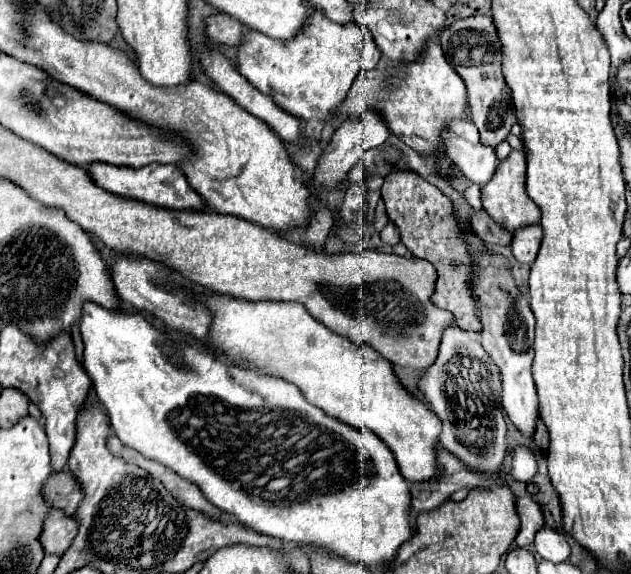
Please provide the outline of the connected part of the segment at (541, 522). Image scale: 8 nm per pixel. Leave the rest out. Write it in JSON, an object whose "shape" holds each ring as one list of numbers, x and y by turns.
{"shape":[[523,497,523,499,517,499,517,511,519,511,519,517,521,517,521,529,519,529,515,543,519,547,531,547,537,531,547,525,543,507,537,505,533,499]]}

